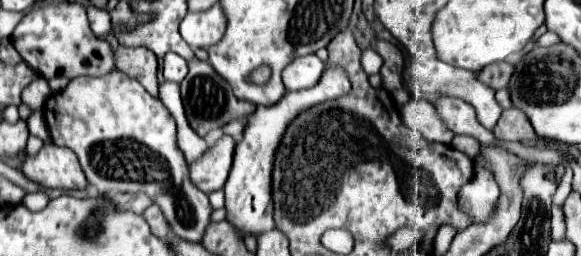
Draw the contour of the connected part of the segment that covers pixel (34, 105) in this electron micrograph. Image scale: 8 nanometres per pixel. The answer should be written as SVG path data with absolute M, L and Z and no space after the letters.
M36 79L30 87L26 87L22 91L22 101L32 109L32 111L38 111L42 109L44 101L50 97L50 87L48 87L48 81L46 79Z

